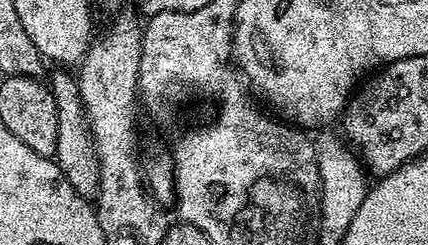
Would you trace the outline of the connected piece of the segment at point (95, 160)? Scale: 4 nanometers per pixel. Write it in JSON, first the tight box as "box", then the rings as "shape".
{"box":[48,68,99,198],"shape":[[[62,68],[55,70],[56,72],[52,72],[48,78],[49,88],[53,92],[53,99],[56,100],[57,112],[57,148],[54,159],[77,194],[92,198],[97,195],[99,188],[99,158],[95,152],[89,118],[80,96],[77,77],[71,71]]]}

